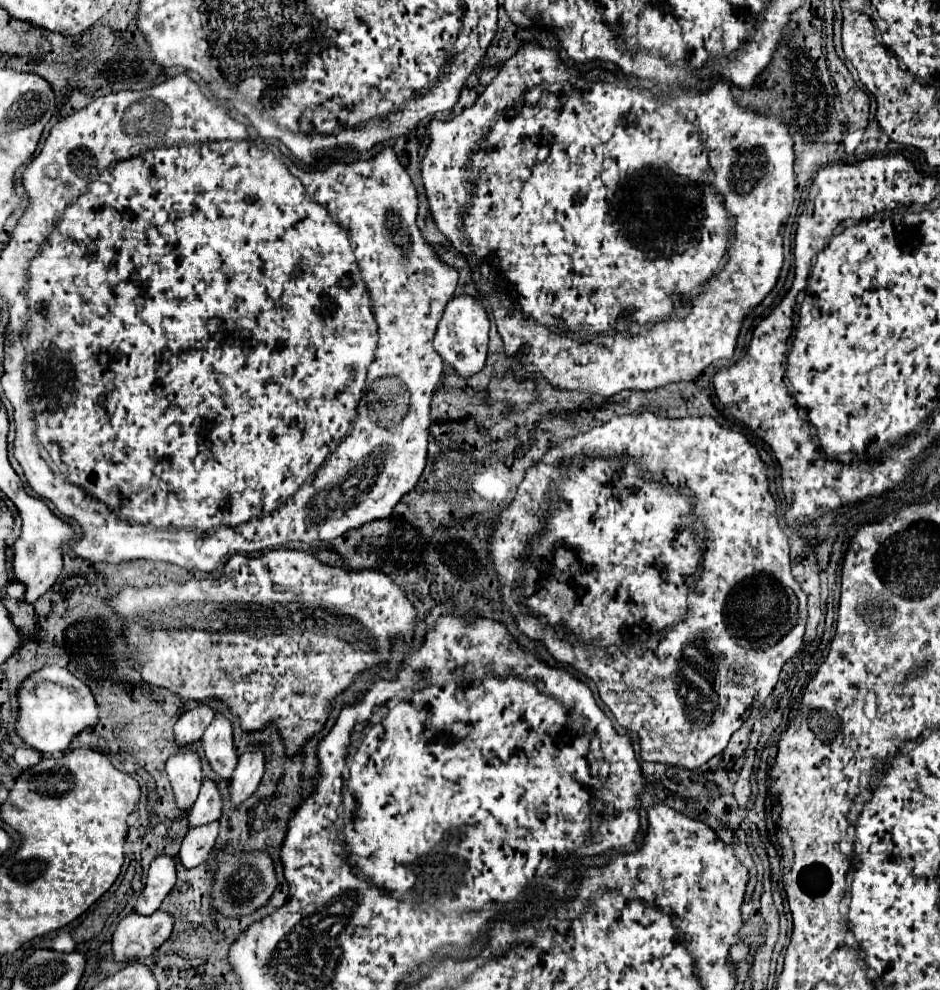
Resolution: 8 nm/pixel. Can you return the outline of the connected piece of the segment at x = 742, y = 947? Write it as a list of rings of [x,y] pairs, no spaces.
[[[738,941],[730,947],[730,961],[732,963],[746,963],[750,957],[750,947],[744,941]]]

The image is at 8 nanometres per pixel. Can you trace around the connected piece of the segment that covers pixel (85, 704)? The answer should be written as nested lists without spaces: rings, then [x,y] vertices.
[[[44,667],[32,673],[18,689],[20,717],[16,721],[18,735],[40,753],[66,751],[76,735],[98,725],[100,707],[86,683],[76,679],[68,669]]]

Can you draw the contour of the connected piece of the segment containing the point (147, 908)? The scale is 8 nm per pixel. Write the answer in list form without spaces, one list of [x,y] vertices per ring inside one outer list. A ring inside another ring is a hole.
[[[158,855],[150,865],[146,887],[140,893],[134,911],[142,915],[154,913],[176,885],[176,879],[176,859],[172,855]]]

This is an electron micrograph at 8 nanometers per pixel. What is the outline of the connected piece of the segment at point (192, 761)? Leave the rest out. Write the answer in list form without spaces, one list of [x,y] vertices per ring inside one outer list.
[[[190,745],[180,749],[166,761],[166,773],[170,777],[176,803],[180,809],[190,809],[198,797],[202,785],[202,763],[198,751]]]

